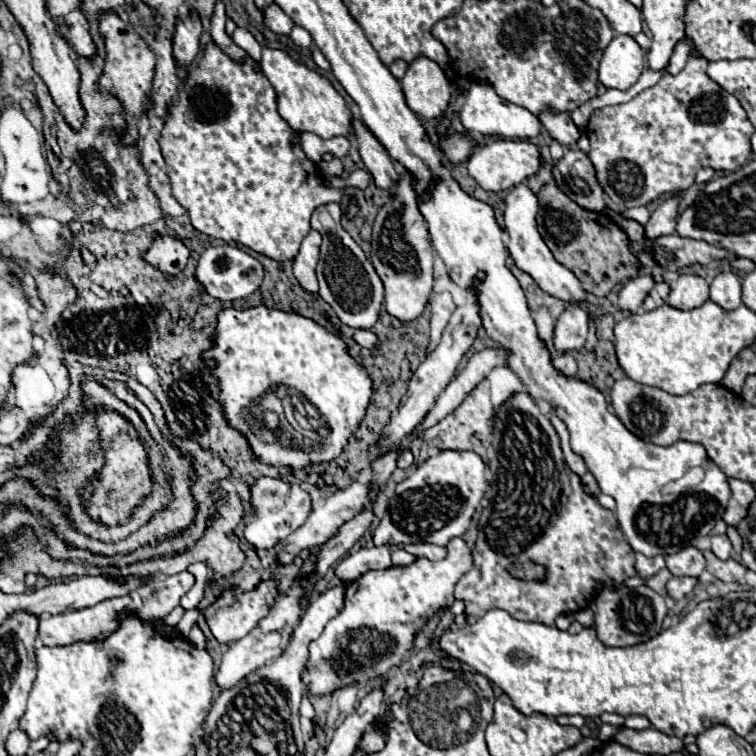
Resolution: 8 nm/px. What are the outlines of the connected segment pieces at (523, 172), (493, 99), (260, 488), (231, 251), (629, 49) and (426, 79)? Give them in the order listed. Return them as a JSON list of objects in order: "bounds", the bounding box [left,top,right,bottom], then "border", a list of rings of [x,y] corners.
[{"bounds":[468,140,540,192],"border":[[[494,140],[478,148],[468,160],[468,174],[478,182],[480,188],[500,192],[512,186],[518,186],[526,178],[530,178],[540,166],[540,152],[528,140]]]},{"bounds":[460,84,542,138],"border":[[[474,84],[468,94],[466,94],[466,102],[460,110],[460,120],[464,124],[464,128],[468,132],[480,132],[480,134],[488,134],[488,136],[504,136],[504,138],[534,138],[540,134],[542,124],[540,120],[528,112],[522,106],[516,104],[506,104],[490,84]]]},{"bounds":[244,476,312,548],"border":[[[268,476],[256,480],[252,488],[252,504],[256,506],[258,518],[246,524],[244,536],[254,548],[274,548],[276,544],[282,544],[296,528],[300,528],[306,522],[312,510],[312,498],[306,490],[302,490],[298,484],[288,484],[280,478]]]},{"bounds":[196,244,264,300],"border":[[[224,244],[224,246],[210,246],[202,252],[196,268],[196,278],[202,282],[204,290],[220,300],[236,300],[236,298],[248,298],[254,290],[260,288],[264,278],[262,264],[246,254],[244,250]]]},{"bounds":[598,36,646,90],"border":[[[616,36],[600,60],[598,78],[608,88],[628,90],[644,72],[644,58],[646,50],[632,36]]]},{"bounds":[402,56,452,120],"border":[[[418,56],[416,60],[412,60],[402,78],[406,104],[422,120],[436,120],[446,112],[450,90],[452,84],[442,68],[426,56]]]}]

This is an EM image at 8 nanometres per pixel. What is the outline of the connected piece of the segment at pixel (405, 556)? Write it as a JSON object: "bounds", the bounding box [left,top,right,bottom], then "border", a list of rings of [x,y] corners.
{"bounds":[392,548,416,566],"border":[[[394,548],[392,550],[392,564],[394,566],[408,566],[412,564],[416,558],[412,554],[408,554],[404,548]]]}

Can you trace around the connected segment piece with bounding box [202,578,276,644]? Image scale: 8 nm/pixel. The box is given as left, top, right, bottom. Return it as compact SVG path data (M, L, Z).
M268 578L268 580L262 580L254 590L240 594L238 600L234 600L234 592L232 592L232 588L228 588L216 604L212 604L210 608L206 608L202 612L206 614L208 626L210 626L212 634L216 636L216 640L222 644L228 644L232 640L240 640L242 636L246 636L258 624L258 620L268 614L268 610L272 608L274 602L276 602L276 582L272 578Z

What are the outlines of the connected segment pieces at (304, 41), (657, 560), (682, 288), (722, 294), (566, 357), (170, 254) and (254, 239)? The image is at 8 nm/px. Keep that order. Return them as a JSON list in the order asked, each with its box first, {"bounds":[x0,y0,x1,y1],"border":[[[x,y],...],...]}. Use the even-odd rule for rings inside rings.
[{"bounds":[290,26,312,54],"border":[[[294,26],[292,28],[292,32],[290,32],[290,38],[298,44],[298,46],[302,46],[304,48],[304,52],[306,54],[310,54],[310,44],[312,44],[312,36],[302,28],[302,26]]]},{"bounds":[636,554,664,578],"border":[[[636,554],[636,570],[638,570],[638,576],[650,578],[658,570],[662,570],[662,568],[664,568],[664,556],[648,558],[648,556],[642,556],[642,554]]]},{"bounds":[668,274,708,310],"border":[[[680,274],[670,290],[668,304],[680,310],[698,308],[708,300],[708,282],[696,274]]]},{"bounds":[710,272,742,310],"border":[[[720,272],[710,284],[710,300],[722,306],[724,310],[734,310],[742,306],[740,294],[742,294],[740,278],[734,272]]]},{"bounds":[554,352,576,376],"border":[[[568,352],[560,354],[558,358],[554,358],[554,366],[556,366],[562,374],[566,374],[566,376],[574,376],[574,374],[576,374],[576,360],[574,360]]]},{"bounds":[144,234,190,276],"border":[[[156,234],[152,248],[146,252],[144,258],[150,264],[156,264],[168,276],[176,276],[186,266],[188,254],[190,254],[190,250],[176,236]]]},{"bounds":[160,42,344,260],"border":[[[208,42],[202,58],[196,62],[192,62],[190,66],[184,68],[182,72],[182,84],[178,86],[178,94],[176,98],[170,102],[170,108],[166,108],[166,120],[164,120],[164,128],[162,128],[162,136],[160,136],[160,148],[162,148],[162,156],[166,156],[166,166],[168,166],[168,176],[170,176],[170,184],[172,184],[172,194],[174,198],[188,210],[192,226],[198,228],[202,234],[218,238],[218,240],[226,240],[226,242],[236,242],[242,244],[246,248],[256,250],[258,254],[270,256],[274,260],[294,260],[300,244],[304,240],[304,236],[310,232],[310,216],[312,212],[322,206],[322,204],[330,204],[330,202],[340,202],[344,192],[338,188],[330,188],[324,184],[322,174],[318,172],[318,166],[306,158],[302,146],[300,146],[300,134],[294,132],[290,128],[290,124],[286,124],[286,120],[282,120],[282,116],[278,116],[278,102],[276,102],[276,92],[270,84],[270,80],[266,80],[266,76],[260,70],[260,64],[254,62],[250,56],[246,56],[244,60],[232,60],[228,54],[224,54],[224,50],[216,44],[216,42]]]}]

